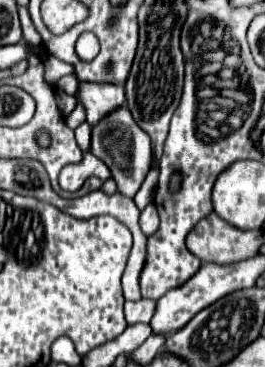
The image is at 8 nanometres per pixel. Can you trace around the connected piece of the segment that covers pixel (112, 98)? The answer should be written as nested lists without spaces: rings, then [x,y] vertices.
[[[80,81],[76,97],[84,105],[86,121],[90,125],[96,123],[98,119],[102,119],[102,115],[108,115],[110,111],[114,111],[114,107],[120,107],[126,101],[124,99],[124,87],[114,85],[114,83]]]

